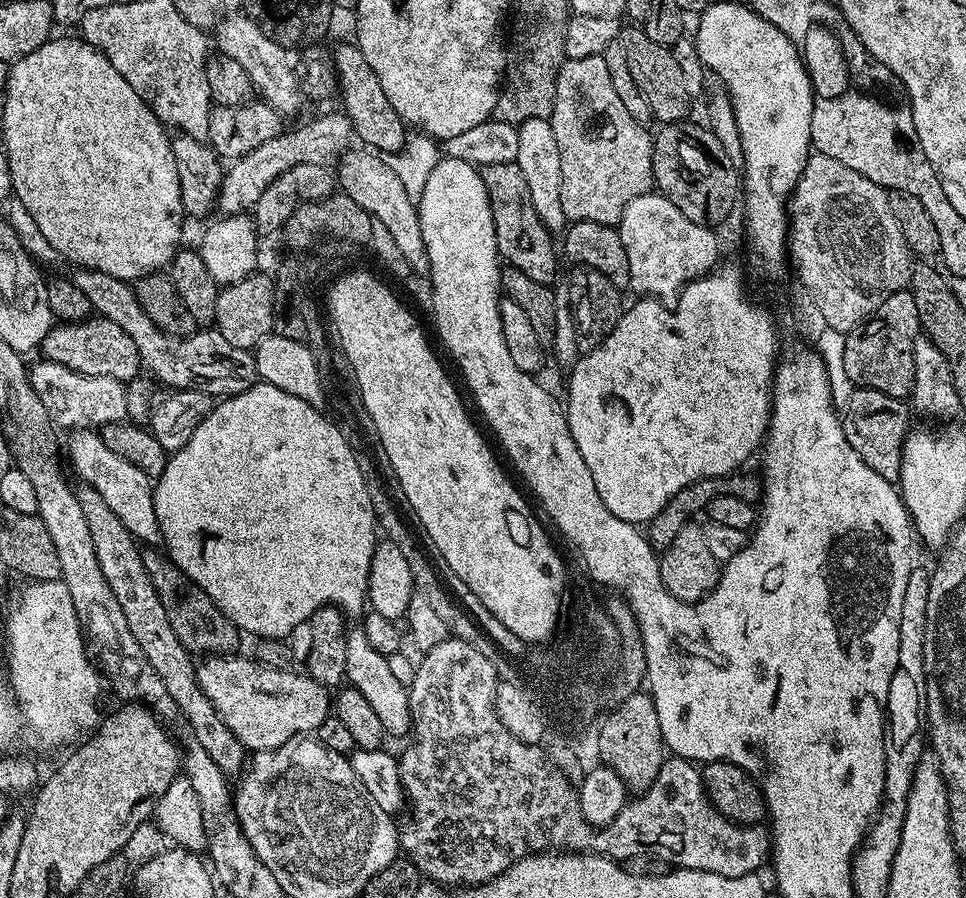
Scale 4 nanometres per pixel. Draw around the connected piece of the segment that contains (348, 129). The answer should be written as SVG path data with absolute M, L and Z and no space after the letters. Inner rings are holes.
M340 110L302 125L300 132L286 132L262 142L262 146L250 150L240 159L233 160L227 165L224 178L220 182L218 197L218 208L221 208L221 213L243 213L251 209L258 202L258 198L262 198L262 190L266 190L266 186L270 186L274 178L291 172L294 166L302 162L335 165L354 144L354 129L350 118Z

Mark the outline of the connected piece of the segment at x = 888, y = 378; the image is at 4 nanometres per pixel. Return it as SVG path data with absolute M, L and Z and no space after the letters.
M911 291L890 294L874 315L843 337L844 353L840 360L848 375L849 385L870 390L882 390L890 398L904 400L911 397L914 386L914 342L921 339L922 329L918 306Z

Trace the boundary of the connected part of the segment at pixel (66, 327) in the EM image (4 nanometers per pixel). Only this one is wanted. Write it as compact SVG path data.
M93 314L76 324L57 323L46 334L42 356L43 359L52 360L78 374L109 376L121 382L135 380L142 372L138 346L134 346L130 334L126 334L126 330L118 326L118 322L110 322L99 314Z

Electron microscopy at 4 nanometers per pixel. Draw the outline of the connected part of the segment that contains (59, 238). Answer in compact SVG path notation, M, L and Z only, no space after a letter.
M49 38L45 44L38 46L30 54L26 54L21 60L15 61L7 69L7 84L2 89L2 103L5 106L5 116L2 119L4 125L4 148L10 166L10 178L12 179L12 192L15 199L22 202L22 206L34 218L38 230L54 246L57 257L73 260L80 268L92 268L102 274L110 274L119 280L135 282L143 276L150 276L167 269L172 263L173 256L181 247L180 231L184 228L186 213L182 206L182 190L178 186L178 166L174 162L172 153L172 142L165 125L152 112L152 105L146 103L114 70L114 66L104 56L99 48L95 48L83 38L77 40L56 40Z

